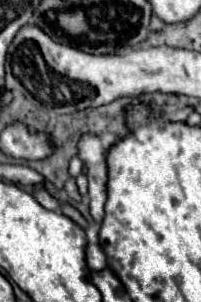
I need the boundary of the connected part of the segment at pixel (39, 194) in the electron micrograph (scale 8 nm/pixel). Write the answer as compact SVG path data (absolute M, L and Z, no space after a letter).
M36 185L34 187L34 199L42 205L42 207L46 207L46 209L50 209L50 211L56 211L58 209L58 201L54 201L54 197L50 197L40 185Z

